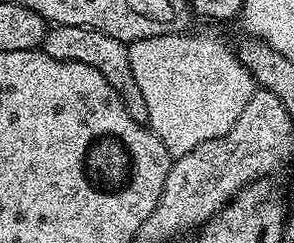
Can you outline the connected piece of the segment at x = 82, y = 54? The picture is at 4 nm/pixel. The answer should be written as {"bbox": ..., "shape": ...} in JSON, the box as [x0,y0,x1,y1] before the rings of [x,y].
{"bbox":[40,25,148,122],"shape":[[[56,25],[47,28],[40,48],[42,52],[52,55],[52,59],[88,63],[88,67],[96,67],[96,71],[100,71],[100,75],[104,75],[104,79],[108,79],[108,83],[112,83],[112,91],[116,91],[116,95],[120,95],[128,115],[132,115],[132,119],[137,121],[148,122],[148,103],[144,103],[144,95],[140,95],[136,75],[132,75],[132,63],[127,42],[112,39],[112,35],[104,35],[104,31],[99,29]]]}

